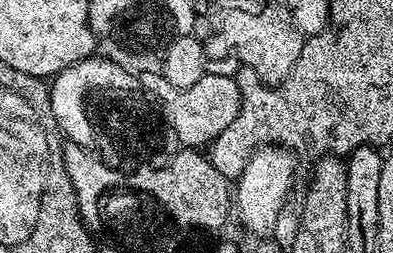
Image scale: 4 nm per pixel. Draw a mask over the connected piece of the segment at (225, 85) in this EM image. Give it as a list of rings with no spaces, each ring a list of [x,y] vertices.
[[[146,68],[140,74],[140,86],[147,90],[150,96],[159,98],[166,105],[168,120],[176,130],[181,145],[186,148],[202,148],[213,142],[240,112],[240,104],[244,101],[244,90],[234,78],[226,74],[207,72],[202,79],[191,87],[181,90],[168,82],[162,72]]]

